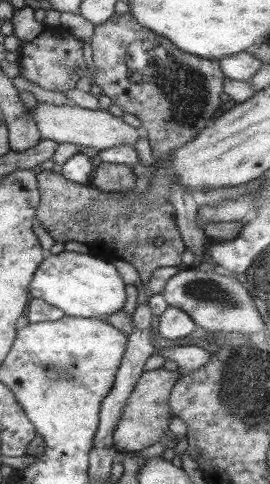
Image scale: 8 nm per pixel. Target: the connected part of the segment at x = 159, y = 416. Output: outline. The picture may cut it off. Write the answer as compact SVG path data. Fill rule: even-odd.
M157 368L141 373L133 391L127 397L119 422L113 429L113 446L116 452L132 453L157 441L165 440L165 431L173 417L169 410L169 393L172 392L173 385L176 384L179 376L181 376L180 369L168 371Z

